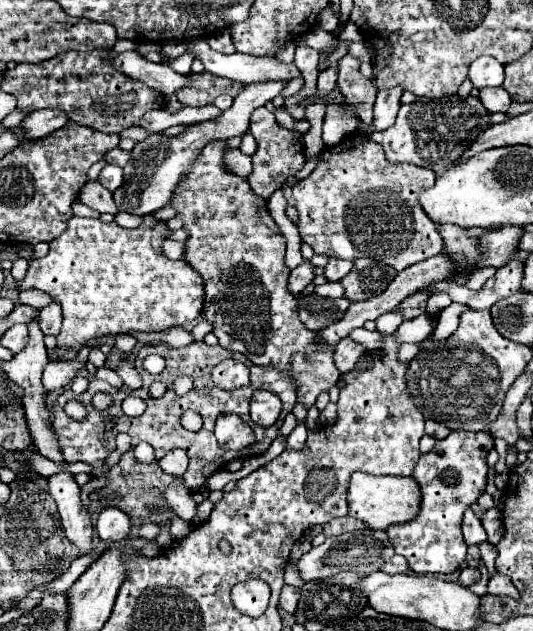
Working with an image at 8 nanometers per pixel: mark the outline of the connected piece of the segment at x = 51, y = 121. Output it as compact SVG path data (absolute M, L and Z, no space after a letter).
M36 109L22 121L22 129L28 139L42 139L66 123L68 115L60 109Z

